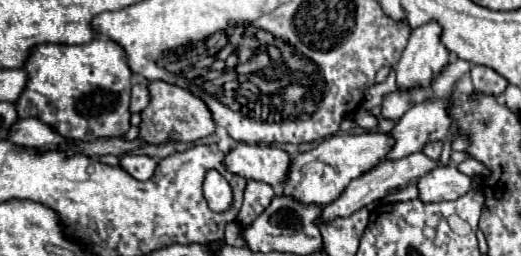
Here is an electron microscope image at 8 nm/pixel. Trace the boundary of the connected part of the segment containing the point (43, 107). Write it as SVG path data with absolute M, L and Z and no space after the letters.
M107 37L83 45L39 45L25 63L29 75L25 91L17 99L21 119L37 117L53 125L63 137L75 141L97 141L101 137L123 137L129 131L131 75L123 47Z

